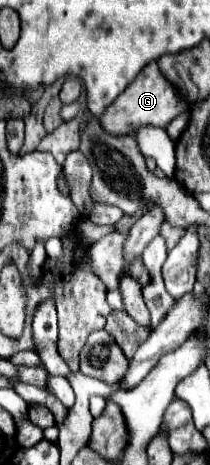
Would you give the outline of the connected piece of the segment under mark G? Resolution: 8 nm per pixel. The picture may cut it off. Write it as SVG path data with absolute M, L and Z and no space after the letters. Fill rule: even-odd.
M153 61L137 75L137 79L97 119L99 119L99 125L105 127L105 131L109 135L131 135L133 131L137 131L139 127L145 127L145 125L167 127L187 107L189 105L177 95L173 85L169 81L165 81L157 63Z

